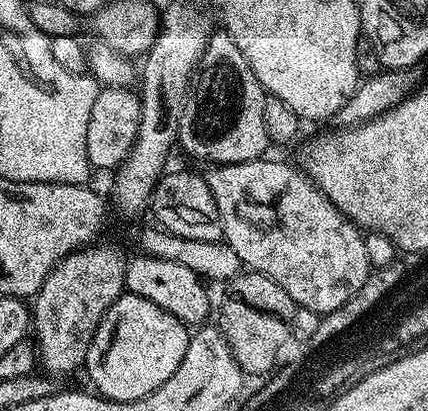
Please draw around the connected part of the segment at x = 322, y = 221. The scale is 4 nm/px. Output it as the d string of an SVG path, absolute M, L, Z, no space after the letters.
M271 157L255 158L242 164L209 165L203 171L206 184L214 196L218 216L222 220L223 241L238 252L241 267L257 274L265 274L292 297L297 306L310 308L318 315L326 315L334 308L342 308L362 284L366 284L370 267L366 260L366 244L361 227L351 222L326 197L303 169L271 162Z

